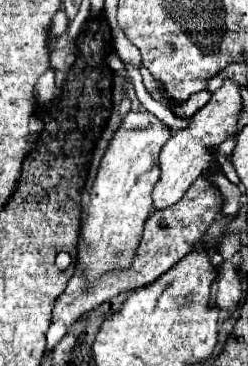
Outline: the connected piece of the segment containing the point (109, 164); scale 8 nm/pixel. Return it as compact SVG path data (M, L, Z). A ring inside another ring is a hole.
M145 107L127 113L121 127L113 133L89 191L87 221L81 225L79 235L77 261L85 265L87 279L95 279L109 269L129 267L133 261L133 251L143 235L143 223L149 211L153 211L151 193L159 179L159 153L171 135L173 129ZM85 247L91 247L91 253L85 253Z

